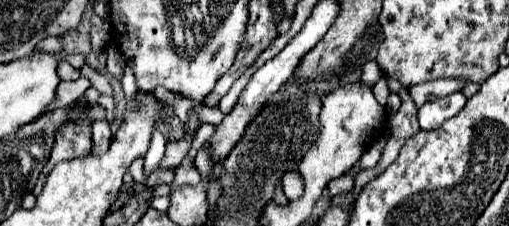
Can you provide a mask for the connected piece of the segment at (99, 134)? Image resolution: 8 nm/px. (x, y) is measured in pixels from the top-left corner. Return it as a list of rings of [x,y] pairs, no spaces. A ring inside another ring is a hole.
[[[106,119],[102,121],[94,121],[92,123],[92,153],[104,153],[110,147],[110,137],[112,137],[112,129],[106,123]]]

